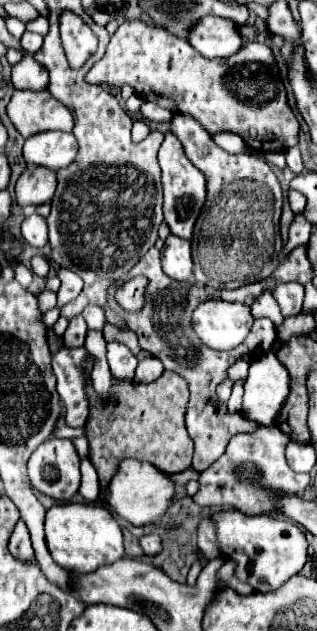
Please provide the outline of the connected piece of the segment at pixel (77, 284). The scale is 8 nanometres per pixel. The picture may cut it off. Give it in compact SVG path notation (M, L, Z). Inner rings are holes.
M61 268L57 276L61 280L61 290L57 292L57 308L63 308L67 302L77 298L77 294L83 288L83 282L77 274L73 274L71 270L65 270L65 268Z

